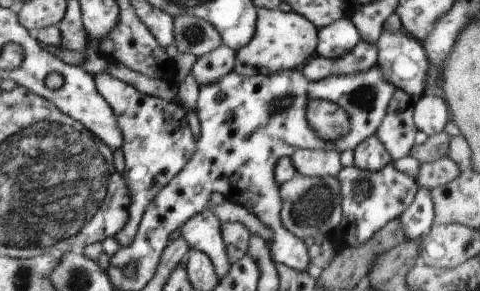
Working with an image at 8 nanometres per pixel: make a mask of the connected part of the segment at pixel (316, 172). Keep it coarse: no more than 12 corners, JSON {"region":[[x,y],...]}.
{"region":[[300,149],[291,157],[297,172],[338,177],[342,154]]}

